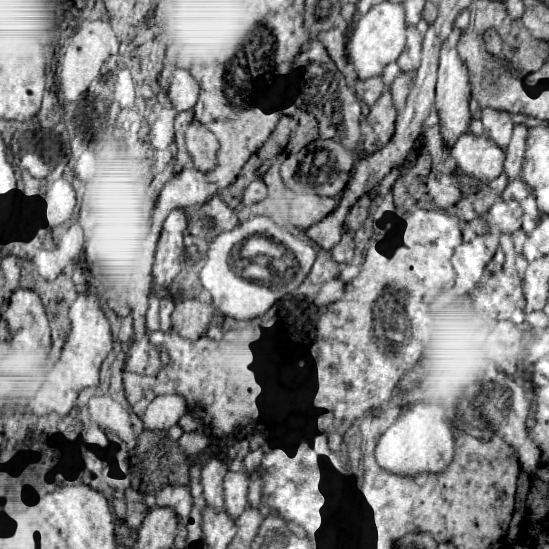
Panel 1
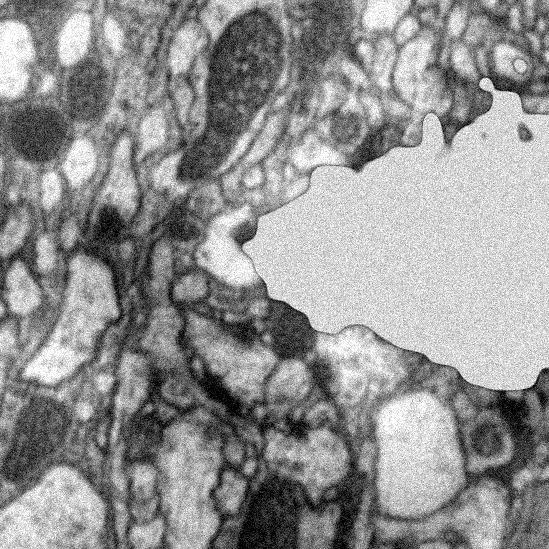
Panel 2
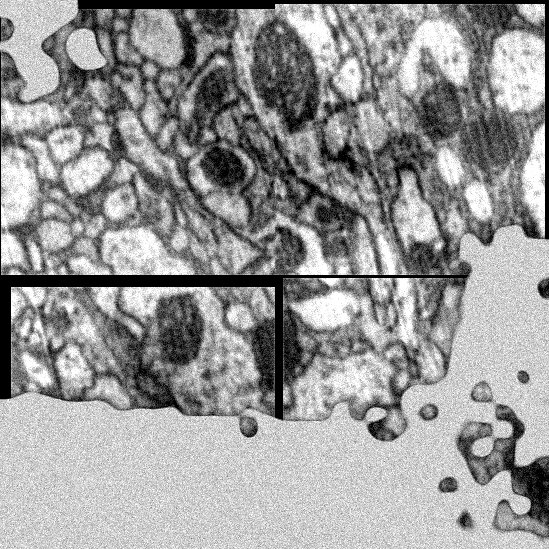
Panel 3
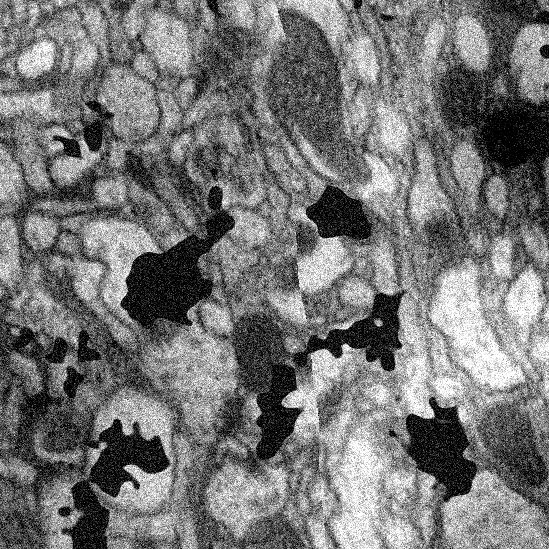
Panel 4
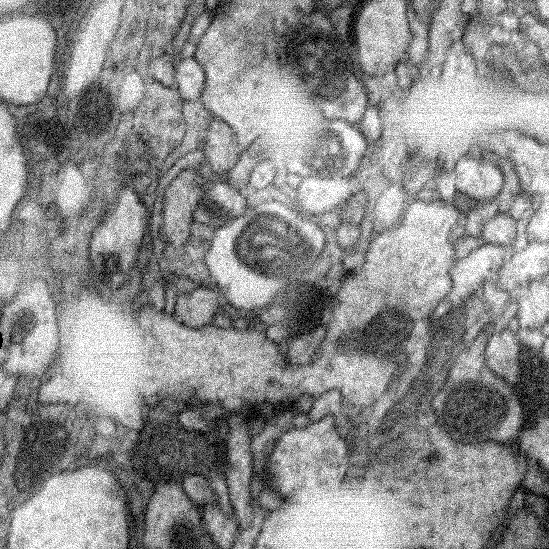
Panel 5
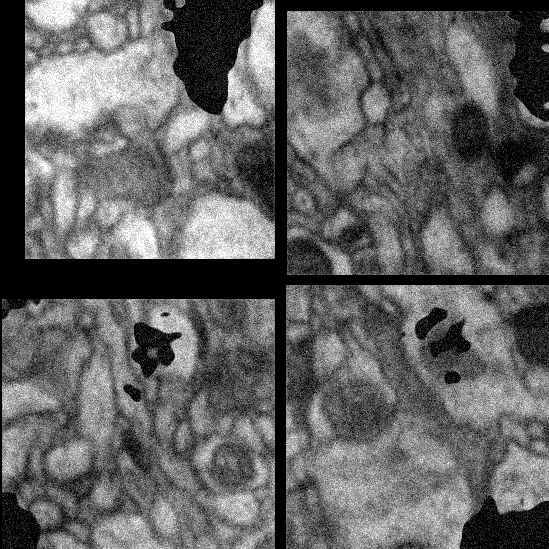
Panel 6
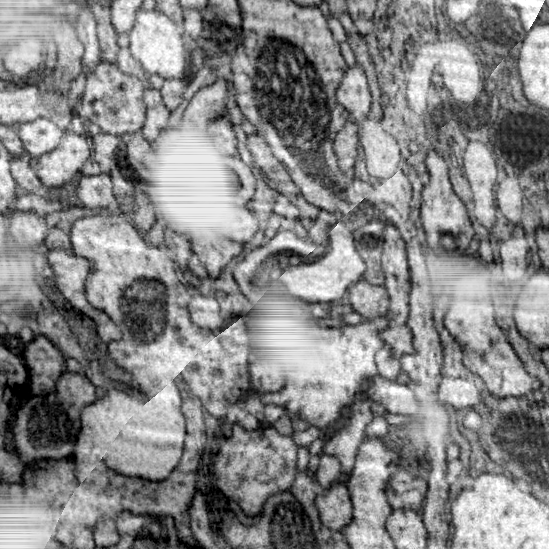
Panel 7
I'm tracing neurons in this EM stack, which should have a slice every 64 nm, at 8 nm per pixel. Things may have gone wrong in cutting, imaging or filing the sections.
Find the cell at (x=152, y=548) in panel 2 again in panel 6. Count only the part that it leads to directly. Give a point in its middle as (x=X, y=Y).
(x=134, y=244)

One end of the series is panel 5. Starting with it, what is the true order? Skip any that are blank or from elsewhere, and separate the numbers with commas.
5, 6, 1, 3, 7, 4, 2

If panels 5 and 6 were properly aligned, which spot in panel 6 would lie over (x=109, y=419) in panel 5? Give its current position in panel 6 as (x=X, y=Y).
(x=194, y=143)

